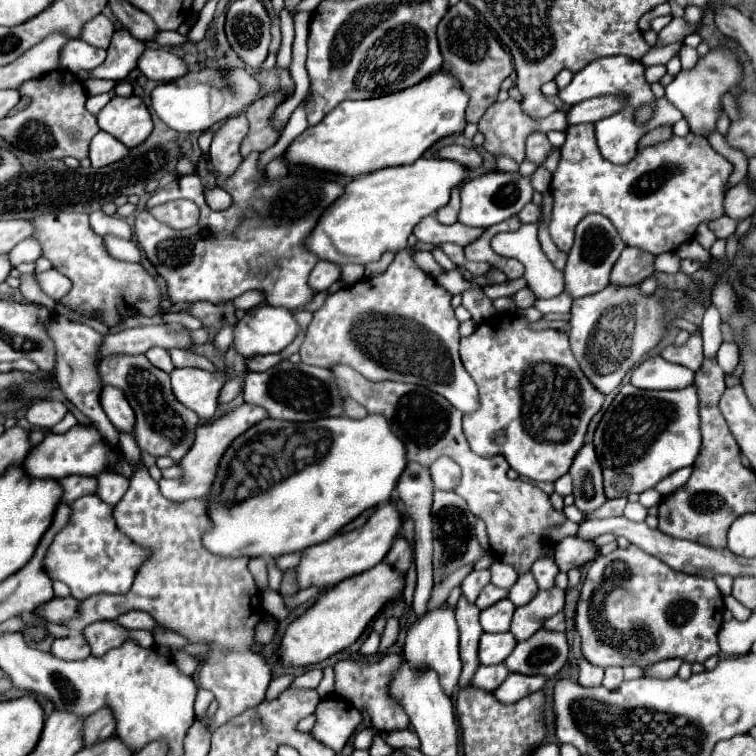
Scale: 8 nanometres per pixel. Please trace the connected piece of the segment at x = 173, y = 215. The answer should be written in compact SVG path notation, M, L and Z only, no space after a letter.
M176 200L156 206L152 214L172 228L190 228L198 220L198 206L188 200Z

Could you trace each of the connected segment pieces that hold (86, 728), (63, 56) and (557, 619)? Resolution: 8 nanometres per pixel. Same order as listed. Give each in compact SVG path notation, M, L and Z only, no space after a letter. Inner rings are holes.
M100 710L100 712L92 714L92 716L88 716L88 720L84 720L84 726L82 726L82 742L84 742L84 748L94 746L98 742L104 742L110 736L114 736L112 712Z
M68 40L68 44L60 50L58 68L78 74L80 70L92 70L100 66L106 58L106 50L92 48L84 40Z
M558 612L558 614L554 614L552 618L548 618L548 620L544 622L544 628L556 630L556 632L564 632L564 630L566 630L566 616L564 616L564 612Z

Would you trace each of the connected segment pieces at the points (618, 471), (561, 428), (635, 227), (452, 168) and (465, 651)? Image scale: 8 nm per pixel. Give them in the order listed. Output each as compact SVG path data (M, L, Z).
M624 384L604 412L594 434L596 454L604 470L606 498L622 498L632 492L640 494L654 488L672 472L692 466L702 442L698 422L698 398L694 386L654 392Z
M496 316L500 320L486 320L482 322L472 336L460 340L460 358L462 358L462 364L466 368L466 372L472 376L472 380L476 382L478 386L478 396L480 396L480 406L478 410L472 412L472 416L462 416L462 424L464 424L464 436L470 444L470 448L480 454L480 456L496 456L496 454L502 454L510 468L514 468L520 476L528 476L530 480L534 482L556 482L560 476L564 476L572 464L572 458L576 456L576 452L582 448L584 444L584 434L586 434L586 428L588 428L588 422L592 420L592 416L600 410L602 402L604 402L604 396L600 396L600 392L596 392L592 388L592 384L588 384L588 378L580 372L572 352L570 352L570 344L568 344L568 334L566 332L560 332L560 330L542 330L542 332L532 332L528 330L528 320L522 318L522 316L512 316L508 322L506 322L506 316Z
M574 124L566 130L566 142L560 150L560 162L550 182L554 212L548 230L552 230L552 240L562 252L572 248L574 228L590 212L612 220L626 246L636 246L650 254L676 250L694 236L700 222L716 220L724 214L724 184L732 164L704 136L690 132L680 138L672 134L666 142L638 148L636 156L620 166L600 154L594 124Z
M418 158L414 164L408 166L392 166L382 168L372 174L364 174L360 178L354 178L350 184L346 184L344 194L334 200L318 218L318 224L304 240L306 250L310 250L320 260L326 260L344 266L344 264L370 264L376 262L384 252L394 250L400 252L408 245L408 236L412 234L418 220L422 220L428 214L434 214L440 206L448 204L450 190L458 186L466 178L466 170L452 162L452 160L440 160L440 158Z
M464 596L456 604L456 622L460 630L460 660L462 660L462 674L460 674L460 688L468 688L472 684L472 678L476 674L476 668L480 666L478 660L478 642L482 636L480 626L480 610L476 604L468 604Z

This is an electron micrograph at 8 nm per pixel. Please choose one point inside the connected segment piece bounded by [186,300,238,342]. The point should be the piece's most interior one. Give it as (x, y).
(214, 317)

